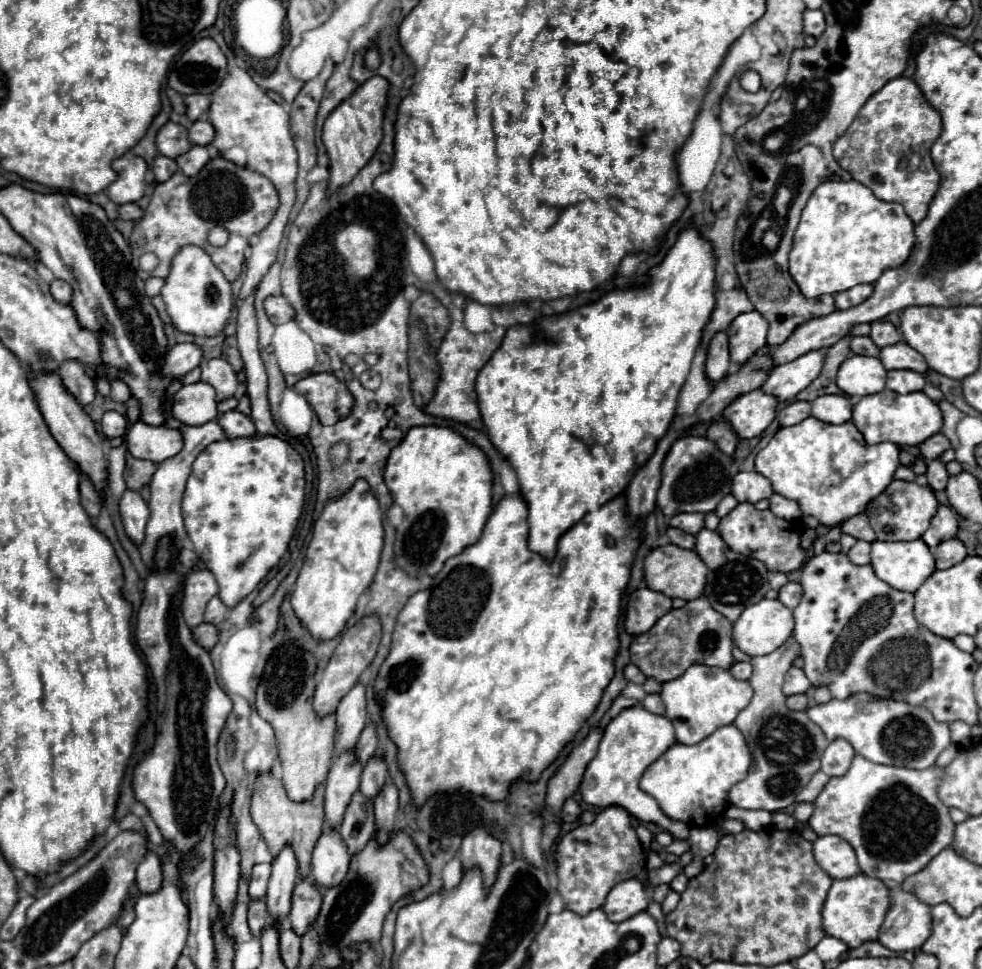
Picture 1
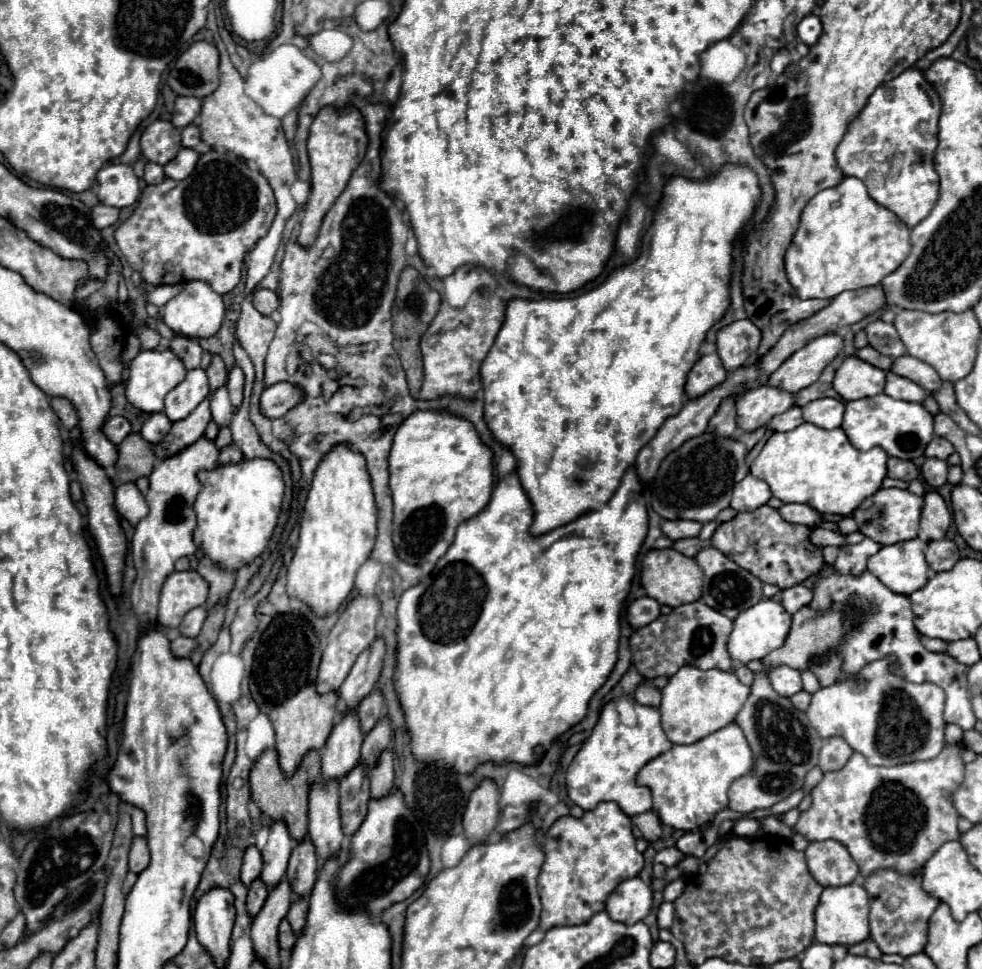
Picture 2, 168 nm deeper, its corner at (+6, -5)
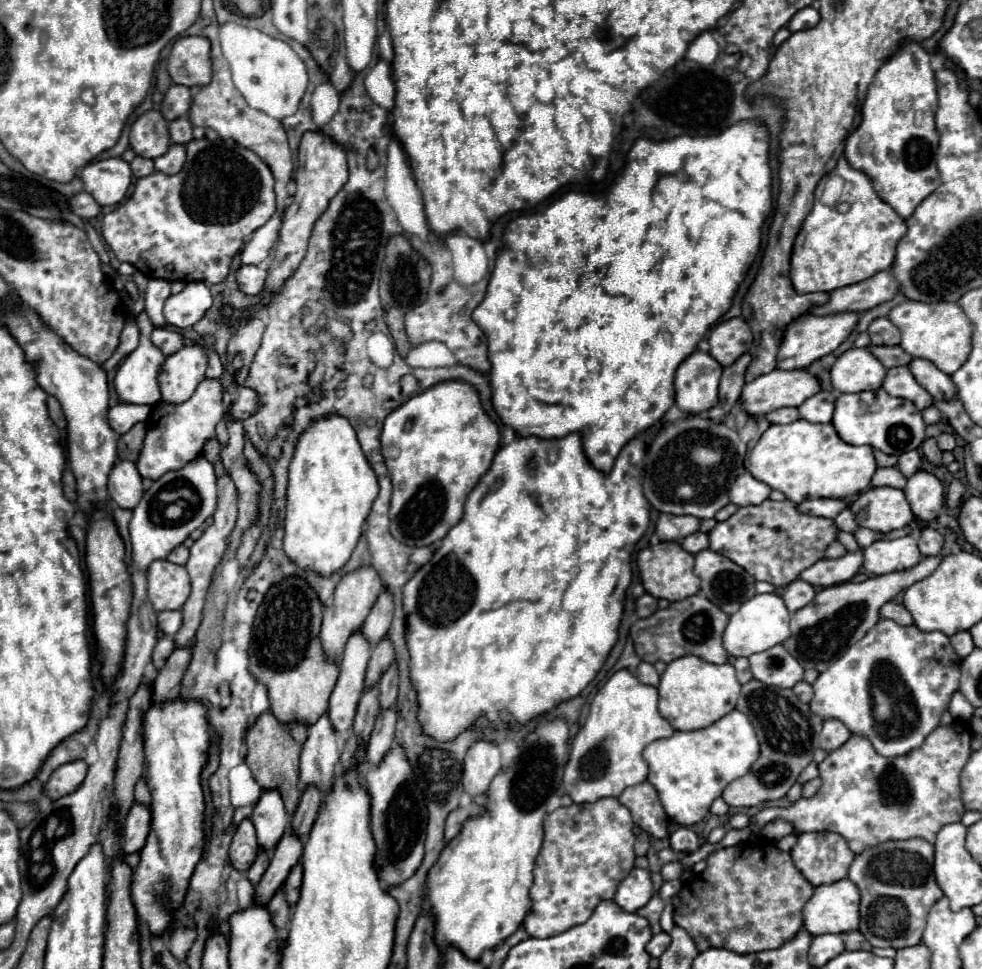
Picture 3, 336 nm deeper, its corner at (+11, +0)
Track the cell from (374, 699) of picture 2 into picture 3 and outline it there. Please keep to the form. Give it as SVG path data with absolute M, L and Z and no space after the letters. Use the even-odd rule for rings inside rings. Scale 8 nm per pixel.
M384 637L380 643L372 647L372 659L366 671L366 687L378 683L378 679L382 677L382 673L388 669L392 661L394 661L394 647L392 647L392 641Z

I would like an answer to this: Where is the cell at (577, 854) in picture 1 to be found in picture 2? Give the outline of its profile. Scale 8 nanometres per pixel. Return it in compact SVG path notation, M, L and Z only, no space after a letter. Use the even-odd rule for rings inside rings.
M601 802L597 808L585 812L581 818L565 816L557 820L545 834L543 852L545 852L545 862L537 884L543 904L541 930L549 930L551 926L565 926L565 924L585 924L593 914L605 908L607 896L613 892L613 888L619 882L635 878L637 872L641 872L643 868L643 856L635 850L631 818L623 814L615 802Z

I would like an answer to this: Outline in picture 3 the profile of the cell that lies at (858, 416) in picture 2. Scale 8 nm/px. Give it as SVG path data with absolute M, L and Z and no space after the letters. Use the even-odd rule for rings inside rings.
M884 389L862 391L854 395L838 395L832 425L840 439L850 445L870 445L888 455L902 455L906 451L918 449L926 439L926 425L920 411L908 399L890 397Z

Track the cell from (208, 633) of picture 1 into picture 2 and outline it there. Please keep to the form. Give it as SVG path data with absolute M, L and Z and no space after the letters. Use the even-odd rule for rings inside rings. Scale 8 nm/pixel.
M177 636L171 642L171 650L177 658L187 658L193 654L193 650L197 648L197 638L187 638L187 636Z

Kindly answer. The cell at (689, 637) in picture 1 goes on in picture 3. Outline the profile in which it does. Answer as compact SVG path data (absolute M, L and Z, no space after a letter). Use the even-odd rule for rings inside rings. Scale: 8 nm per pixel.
M698 593L684 601L676 601L668 609L660 609L646 619L638 619L630 629L630 637L634 639L634 647L640 659L648 663L656 663L658 659L670 663L684 655L696 655L710 663L726 663L728 653L722 647L722 633L726 623L728 615L720 611L720 607L712 605L712 601L704 599L702 593Z

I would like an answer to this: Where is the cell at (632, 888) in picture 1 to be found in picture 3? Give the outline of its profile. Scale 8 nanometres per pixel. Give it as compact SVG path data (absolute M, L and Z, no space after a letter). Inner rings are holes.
M632 869L630 875L620 883L614 901L624 909L624 911L638 911L644 907L652 897L652 881L650 881L650 871L648 869Z

